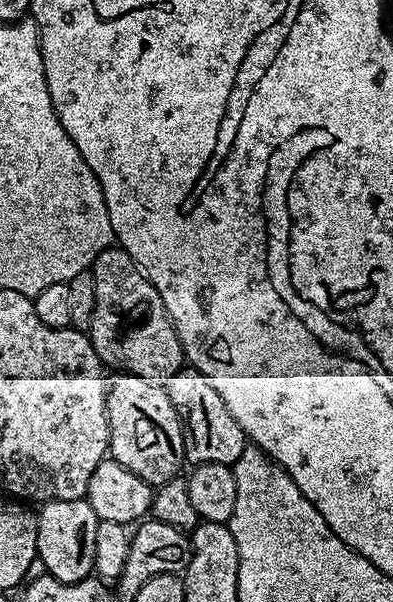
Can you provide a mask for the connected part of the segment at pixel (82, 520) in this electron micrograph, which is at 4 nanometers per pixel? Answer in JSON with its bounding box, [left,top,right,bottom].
[36,500,100,582]

